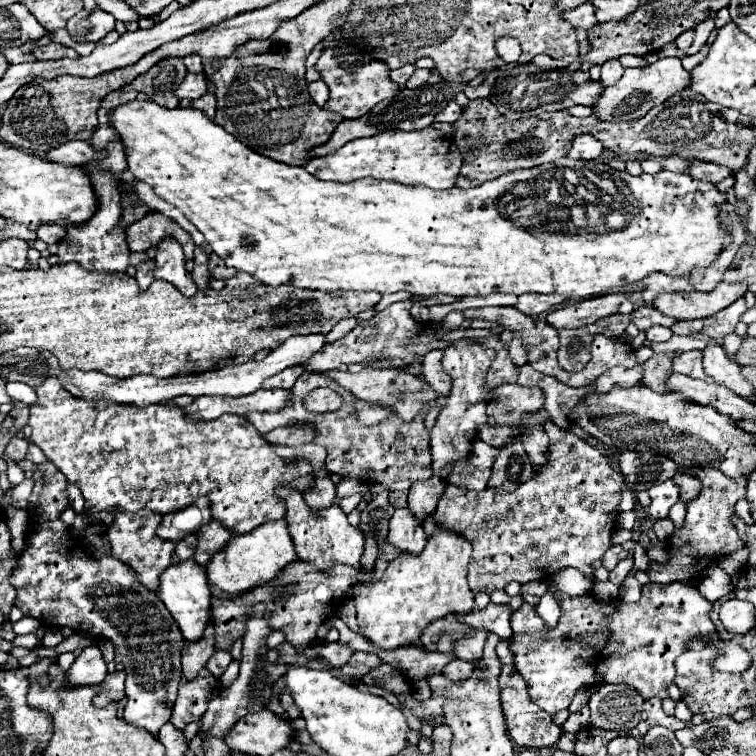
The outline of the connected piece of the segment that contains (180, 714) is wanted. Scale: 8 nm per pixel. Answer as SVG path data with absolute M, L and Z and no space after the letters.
M203 668L195 680L181 678L171 724L183 730L187 724L201 718L201 714L207 710L209 698L215 696L215 692L219 692L219 680L207 668Z

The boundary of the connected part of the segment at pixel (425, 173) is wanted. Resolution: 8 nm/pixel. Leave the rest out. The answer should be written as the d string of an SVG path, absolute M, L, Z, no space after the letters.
M433 126L423 130L383 130L371 138L357 138L341 146L335 154L311 158L305 164L305 170L319 180L351 182L365 176L375 180L391 180L407 186L427 186L433 190L453 188L459 174L461 154L455 144Z

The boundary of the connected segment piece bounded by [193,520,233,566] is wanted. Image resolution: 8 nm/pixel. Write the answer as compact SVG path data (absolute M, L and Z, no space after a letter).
M217 520L209 522L207 526L203 526L203 528L197 532L199 546L197 546L197 550L195 550L193 560L199 562L201 566L205 566L205 564L209 562L209 558L219 552L219 548L223 550L223 546L231 540L231 536L233 536L233 532L229 532L221 522L217 522Z

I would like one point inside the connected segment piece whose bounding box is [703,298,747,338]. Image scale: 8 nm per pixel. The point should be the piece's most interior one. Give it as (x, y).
(719, 325)

